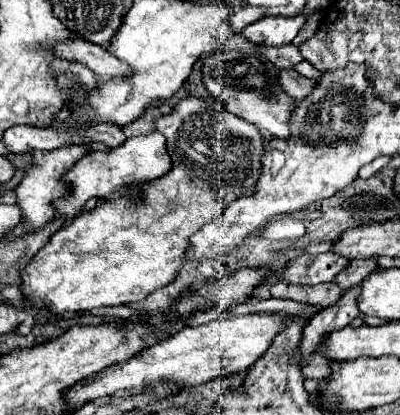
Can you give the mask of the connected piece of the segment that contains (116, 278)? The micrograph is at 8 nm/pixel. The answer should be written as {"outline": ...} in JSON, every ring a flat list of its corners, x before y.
{"outline":[[189,95,189,97,181,99,181,101,173,107,173,111,171,111,169,115,163,115,163,117,159,117,159,119,155,119,155,121,157,121,157,123,155,123,155,129,167,139,167,153,169,153,171,163,173,163,171,171,169,171,167,175,155,179,155,181,145,181,145,183,137,185,139,189,137,189,137,187,129,187,127,193,123,193,123,195,117,197,117,199,99,201,97,207,95,207,93,211,83,211,83,213,77,215,69,225,65,225,63,229,59,229,59,231,51,237,51,241,35,255,35,259,33,259,33,261,23,269,23,273,21,273,21,279,23,279,23,287,21,287,21,289,23,289,23,293,25,293,37,307,39,307,39,305,45,305,45,303,49,301,49,303,53,305,51,313,63,315,63,313,67,313,67,311,77,313,77,311,89,311,89,309,95,309,95,307,107,307,107,305,109,305,109,307,115,307,115,305,127,305,127,303,145,299,149,293,153,293,153,291,157,291,157,289,169,285,169,283,177,277,181,265,185,263,185,255,187,255,187,251,189,251,189,247,191,247,189,237,191,237,193,233,197,233,205,223,221,219,225,207,229,207,231,201,235,201,235,199,239,199,239,197,245,197,245,195,251,195,251,193,253,193,253,189,255,189,255,185,257,185,257,177,261,175,261,161,263,161,263,153,265,153,265,139,263,139,263,133,261,133,255,125,245,123,245,121,243,121,243,125,241,125,241,119,233,117,233,115,225,109,225,103,223,103,223,101,219,101,219,99,215,99,215,97,203,99,203,97,193,97,193,95]]}

